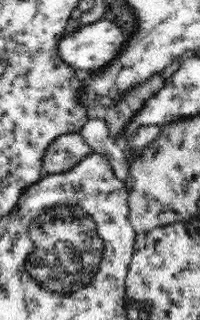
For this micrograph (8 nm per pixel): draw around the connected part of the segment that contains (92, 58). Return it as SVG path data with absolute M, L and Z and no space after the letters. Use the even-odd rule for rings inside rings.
M103 17L91 24L84 24L74 32L65 35L59 41L59 56L82 74L98 75L127 47L127 41L130 40L129 35L118 27L117 22Z

